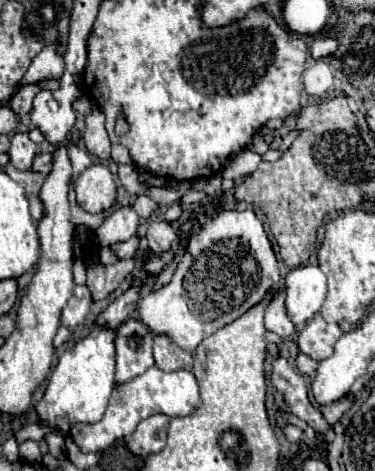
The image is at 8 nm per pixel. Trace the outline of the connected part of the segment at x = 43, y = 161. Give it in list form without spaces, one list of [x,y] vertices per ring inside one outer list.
[[[53,153],[37,155],[35,161],[33,161],[33,171],[39,171],[39,173],[51,173],[51,163],[53,163]]]

